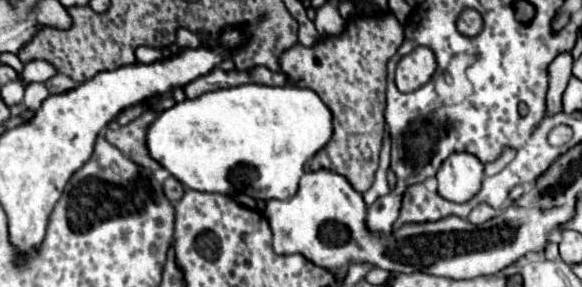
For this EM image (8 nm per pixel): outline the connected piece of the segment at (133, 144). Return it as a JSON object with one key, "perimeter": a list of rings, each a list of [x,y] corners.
{"perimeter":[[[145,112],[143,116],[129,122],[127,126],[121,126],[119,130],[107,130],[105,140],[109,144],[113,144],[115,148],[119,148],[129,160],[137,162],[139,166],[157,170],[161,166],[149,158],[149,152],[145,148],[145,130],[147,130],[149,122],[153,122],[155,116],[157,116],[157,112]]]}

